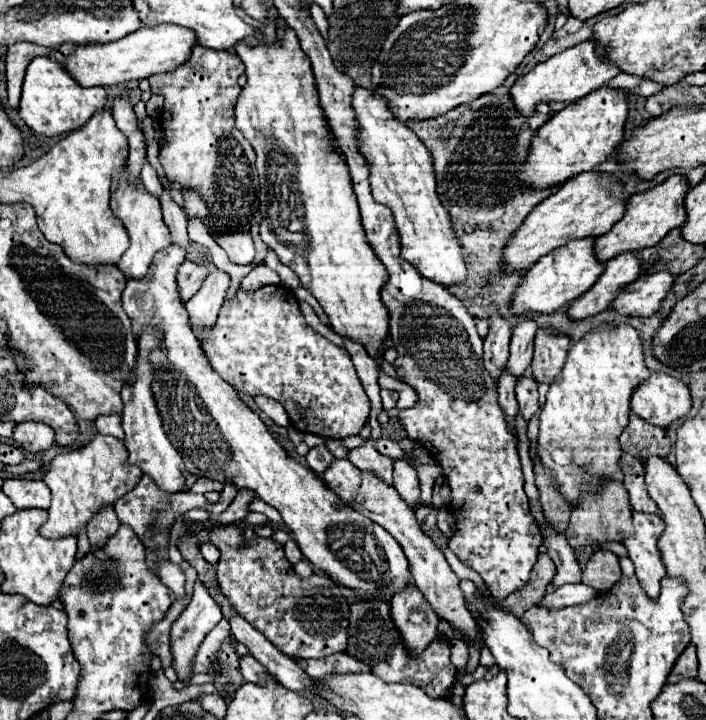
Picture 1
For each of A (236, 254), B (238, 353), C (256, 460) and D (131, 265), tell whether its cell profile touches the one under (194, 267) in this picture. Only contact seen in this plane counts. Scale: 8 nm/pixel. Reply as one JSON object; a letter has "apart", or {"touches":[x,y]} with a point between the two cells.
{"A":"apart","B":"apart","C":{"touches":[176,283]},"D":"apart"}

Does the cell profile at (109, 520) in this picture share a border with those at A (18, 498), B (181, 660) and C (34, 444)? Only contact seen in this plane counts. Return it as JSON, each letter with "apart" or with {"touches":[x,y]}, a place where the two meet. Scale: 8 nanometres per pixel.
{"A":"apart","B":"apart","C":"apart"}

